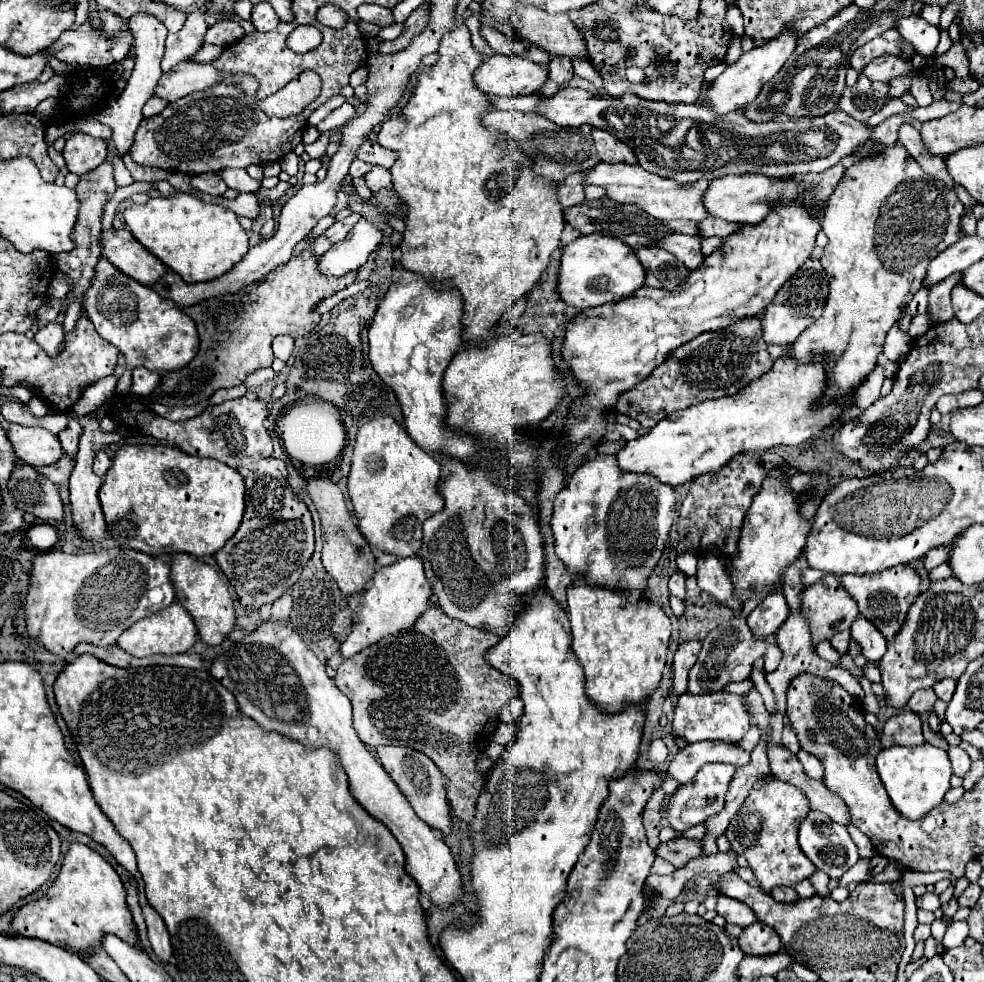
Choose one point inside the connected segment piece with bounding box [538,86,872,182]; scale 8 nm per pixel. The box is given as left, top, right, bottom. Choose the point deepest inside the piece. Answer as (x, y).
(783, 148)

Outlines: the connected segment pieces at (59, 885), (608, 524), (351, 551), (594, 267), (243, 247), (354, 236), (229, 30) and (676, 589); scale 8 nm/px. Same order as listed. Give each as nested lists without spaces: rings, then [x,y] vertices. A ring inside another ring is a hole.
[[[72,844],[68,848],[62,870],[48,888],[46,896],[18,908],[10,928],[12,936],[38,938],[78,954],[88,954],[92,948],[98,948],[104,932],[112,932],[128,944],[138,944],[138,934],[126,906],[126,892],[120,876],[96,850],[86,844]]]
[[[596,454],[576,468],[568,484],[558,492],[554,500],[552,532],[558,558],[566,564],[570,572],[586,576],[588,584],[604,588],[630,590],[632,594],[646,590],[646,580],[662,556],[668,542],[668,532],[674,522],[676,496],[670,484],[660,484],[654,476],[644,476],[636,472],[620,472],[616,468],[616,458],[612,454]]]
[[[310,478],[308,480],[308,494],[320,514],[322,522],[322,536],[324,536],[324,548],[322,548],[322,564],[326,572],[336,580],[340,592],[344,596],[352,596],[364,590],[364,586],[370,582],[370,578],[376,572],[376,558],[364,540],[364,536],[358,532],[356,524],[352,522],[352,516],[346,508],[346,500],[342,490],[330,480],[330,478]]]
[[[588,234],[580,236],[562,250],[560,274],[558,274],[558,292],[562,300],[576,308],[592,308],[606,302],[616,302],[630,296],[644,286],[646,272],[636,252],[618,238]]]
[[[174,192],[170,198],[150,198],[146,204],[132,204],[124,210],[124,220],[142,246],[190,284],[224,276],[224,272],[230,272],[250,248],[248,234],[232,210],[202,202],[184,192]]]
[[[362,218],[342,242],[336,242],[326,254],[320,256],[318,268],[326,276],[342,276],[356,270],[380,246],[382,236],[382,230],[370,218]]]
[[[220,20],[214,26],[208,28],[204,40],[208,44],[218,44],[218,46],[232,46],[236,40],[240,40],[240,36],[244,36],[244,28],[234,22],[234,20]]]
[[[676,572],[676,574],[672,574],[672,578],[670,578],[670,582],[668,582],[668,590],[670,590],[670,594],[676,596],[676,598],[680,598],[680,600],[686,598],[684,580],[686,580],[686,576],[680,574],[680,572]]]

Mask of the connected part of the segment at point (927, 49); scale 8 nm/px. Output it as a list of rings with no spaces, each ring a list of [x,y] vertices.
[[[908,16],[908,18],[900,18],[896,28],[900,30],[902,38],[916,48],[916,54],[924,58],[934,58],[936,46],[940,42],[938,26],[928,24],[922,16]]]

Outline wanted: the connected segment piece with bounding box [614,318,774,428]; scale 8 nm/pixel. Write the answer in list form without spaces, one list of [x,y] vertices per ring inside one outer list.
[[[758,318],[738,320],[728,328],[704,332],[676,348],[668,360],[654,368],[648,378],[636,384],[636,388],[622,392],[614,408],[620,414],[628,414],[630,418],[638,420],[642,428],[654,428],[660,420],[676,410],[740,392],[752,380],[764,376],[764,372],[770,372],[772,364],[774,360],[766,352],[762,338],[762,322]]]

